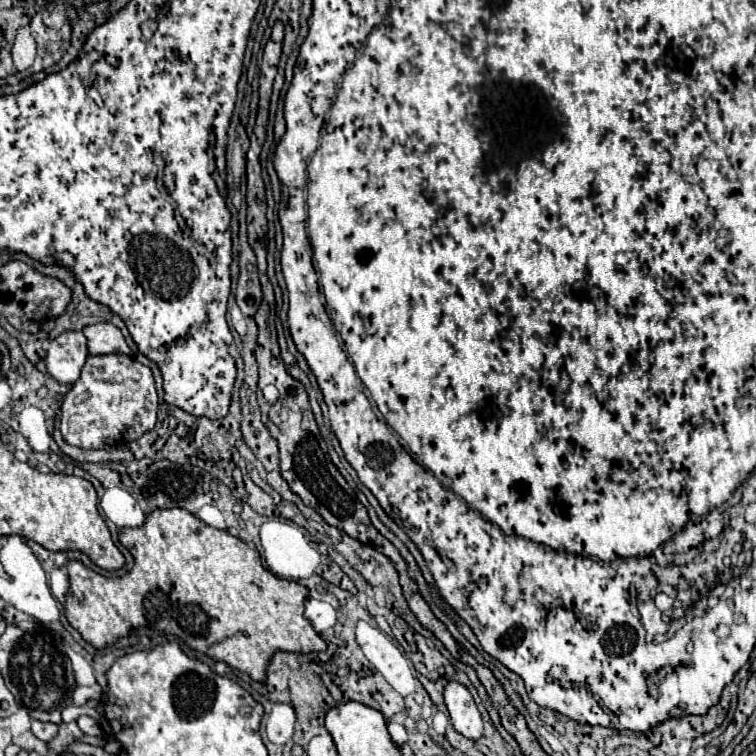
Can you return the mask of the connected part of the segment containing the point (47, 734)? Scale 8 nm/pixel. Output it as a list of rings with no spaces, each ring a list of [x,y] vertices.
[[[32,719],[32,733],[38,737],[38,739],[42,739],[42,741],[52,741],[54,737],[56,737],[56,733],[58,733],[58,725],[54,725],[54,723],[42,723],[42,721],[38,721],[38,719]]]

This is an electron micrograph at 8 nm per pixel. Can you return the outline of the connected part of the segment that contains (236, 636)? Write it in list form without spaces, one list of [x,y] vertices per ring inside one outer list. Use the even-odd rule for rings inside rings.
[[[154,509],[146,515],[142,527],[120,529],[120,541],[130,547],[134,567],[118,579],[86,579],[86,565],[80,561],[68,561],[70,591],[66,595],[64,611],[68,623],[82,635],[84,641],[98,649],[114,643],[130,633],[130,629],[146,627],[152,635],[176,635],[194,651],[212,657],[214,661],[226,661],[230,667],[248,673],[254,681],[264,681],[266,665],[276,651],[314,653],[324,651],[326,643],[312,629],[304,617],[304,599],[308,589],[296,581],[280,579],[262,567],[256,549],[250,549],[240,539],[232,537],[224,529],[210,527],[186,509]]]

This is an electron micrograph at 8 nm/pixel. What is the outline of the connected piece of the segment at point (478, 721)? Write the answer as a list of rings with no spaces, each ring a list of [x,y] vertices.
[[[448,681],[444,687],[444,703],[448,707],[452,725],[460,735],[474,741],[482,737],[482,717],[470,691],[464,685],[458,681]]]

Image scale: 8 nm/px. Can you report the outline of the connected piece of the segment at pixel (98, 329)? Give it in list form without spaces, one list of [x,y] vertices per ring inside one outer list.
[[[112,323],[86,325],[82,333],[88,339],[90,355],[108,355],[108,353],[128,355],[130,353],[130,347],[126,345],[120,329],[114,327]]]

